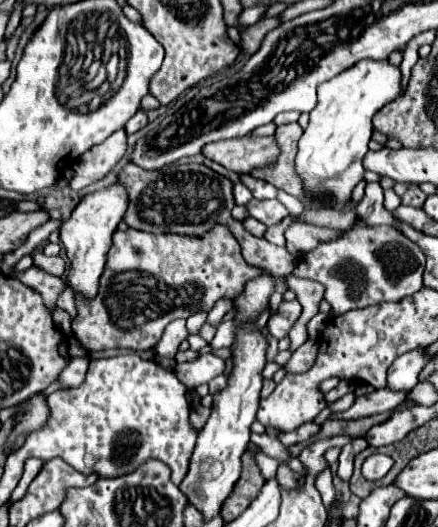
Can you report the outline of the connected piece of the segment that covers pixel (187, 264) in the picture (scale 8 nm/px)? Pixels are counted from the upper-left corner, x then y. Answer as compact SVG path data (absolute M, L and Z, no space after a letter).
M222 224L202 236L116 230L98 296L86 300L76 294L78 316L72 330L86 350L146 350L160 340L168 322L200 310L208 312L218 298L232 300L258 274L260 268L246 264L238 240Z

